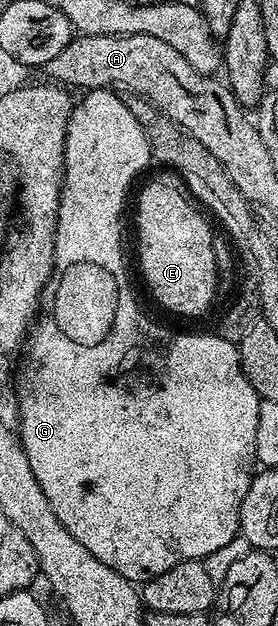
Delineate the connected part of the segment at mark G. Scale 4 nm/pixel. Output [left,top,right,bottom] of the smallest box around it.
[16,89,262,584]

